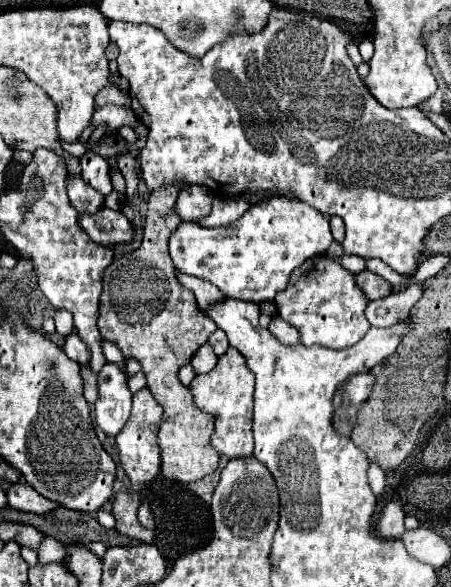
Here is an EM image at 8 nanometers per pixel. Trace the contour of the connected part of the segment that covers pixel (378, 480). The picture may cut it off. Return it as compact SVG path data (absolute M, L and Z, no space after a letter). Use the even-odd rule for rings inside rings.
M370 461L370 469L368 469L368 481L370 481L370 489L376 497L382 497L384 495L384 489L386 489L386 475L382 469L378 469L378 465L374 465Z

